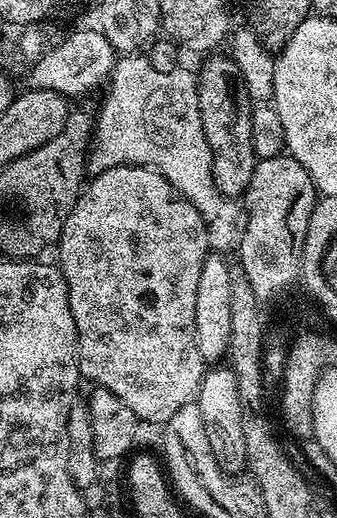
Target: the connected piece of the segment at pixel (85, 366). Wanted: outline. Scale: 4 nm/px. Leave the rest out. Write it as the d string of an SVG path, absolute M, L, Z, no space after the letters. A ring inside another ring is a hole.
M118 165L95 174L80 191L80 197L74 203L66 223L62 227L62 235L58 242L60 262L58 268L66 279L66 287L70 295L70 315L74 315L76 328L76 359L80 366L80 376L86 382L93 381L93 386L110 391L134 411L137 422L162 427L182 407L193 404L200 391L200 384L206 372L206 362L198 355L196 328L194 327L194 303L198 292L198 275L202 272L202 263L208 256L207 227L202 215L182 196L179 191L164 178L157 168L142 165Z

